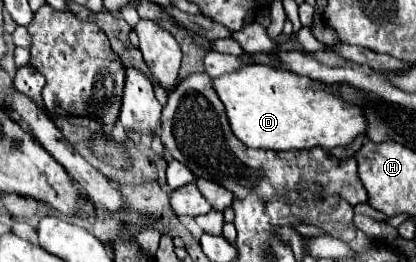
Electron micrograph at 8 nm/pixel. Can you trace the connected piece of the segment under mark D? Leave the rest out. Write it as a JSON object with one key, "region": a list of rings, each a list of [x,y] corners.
{"region":[[[255,63],[217,77],[213,85],[225,105],[235,137],[253,149],[333,149],[347,147],[359,135],[365,135],[365,115],[361,115],[361,109],[345,103],[323,81]]]}

